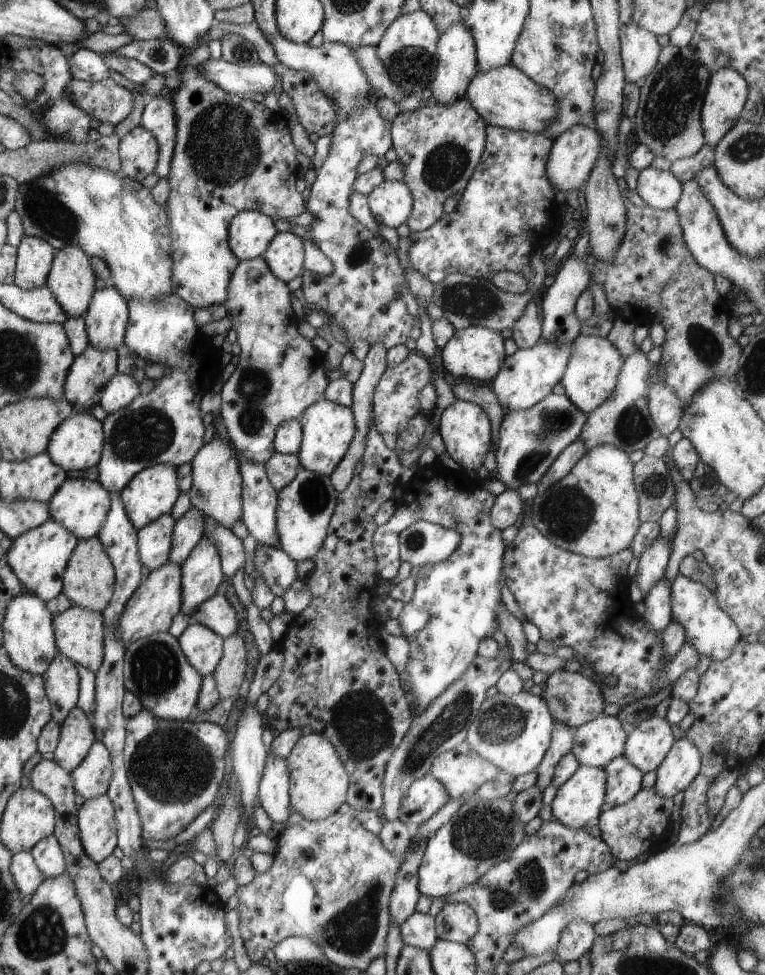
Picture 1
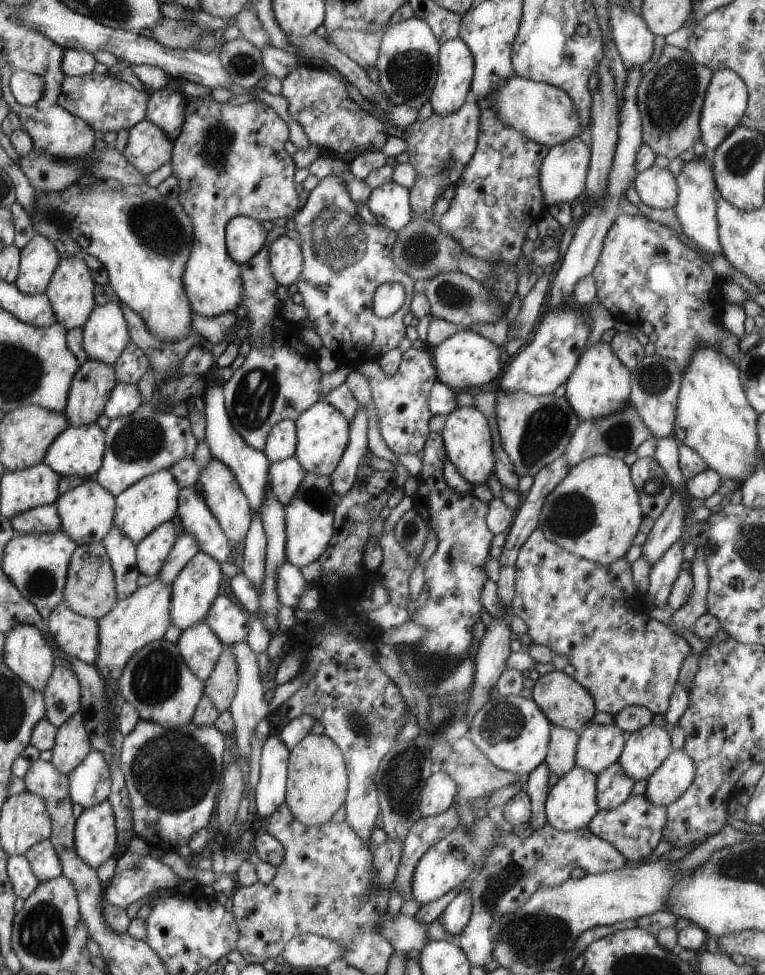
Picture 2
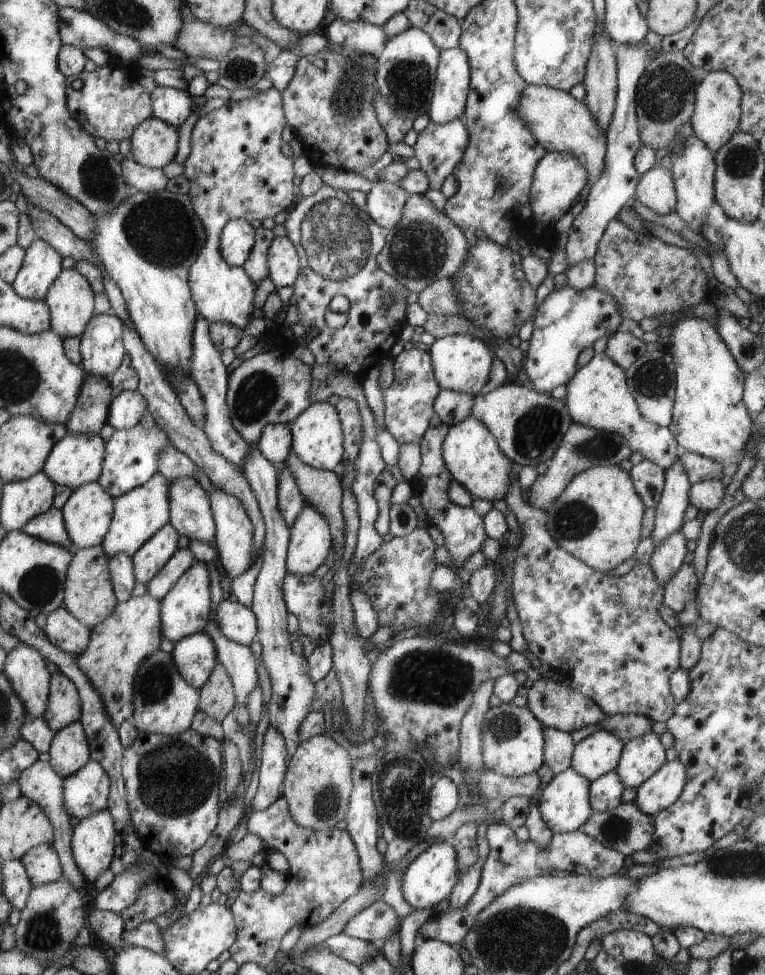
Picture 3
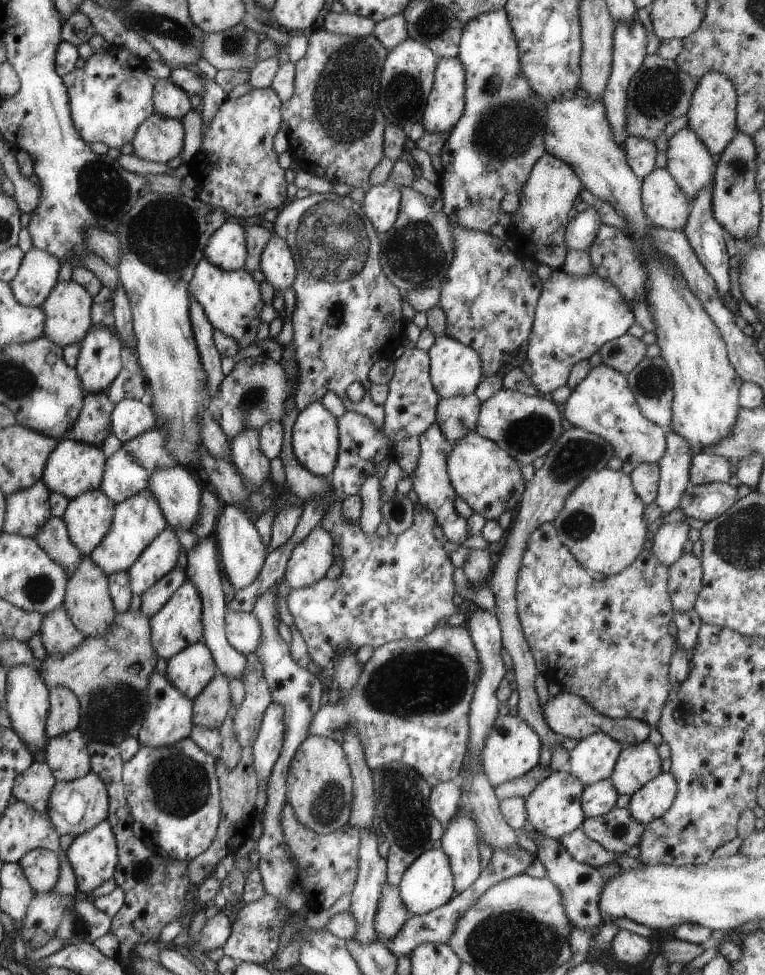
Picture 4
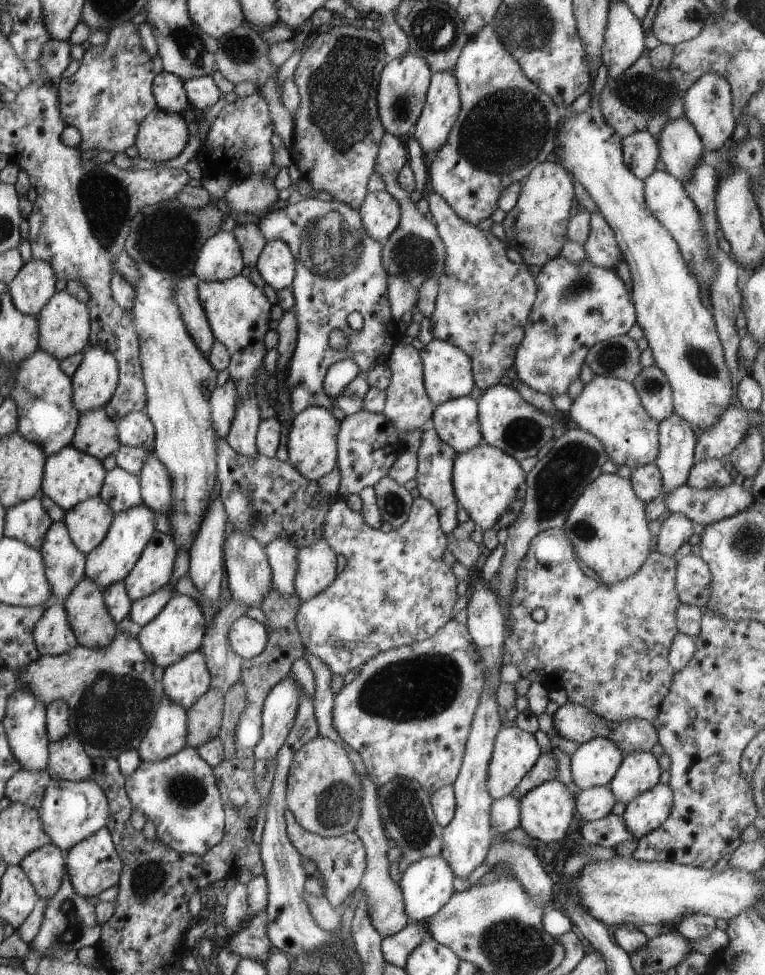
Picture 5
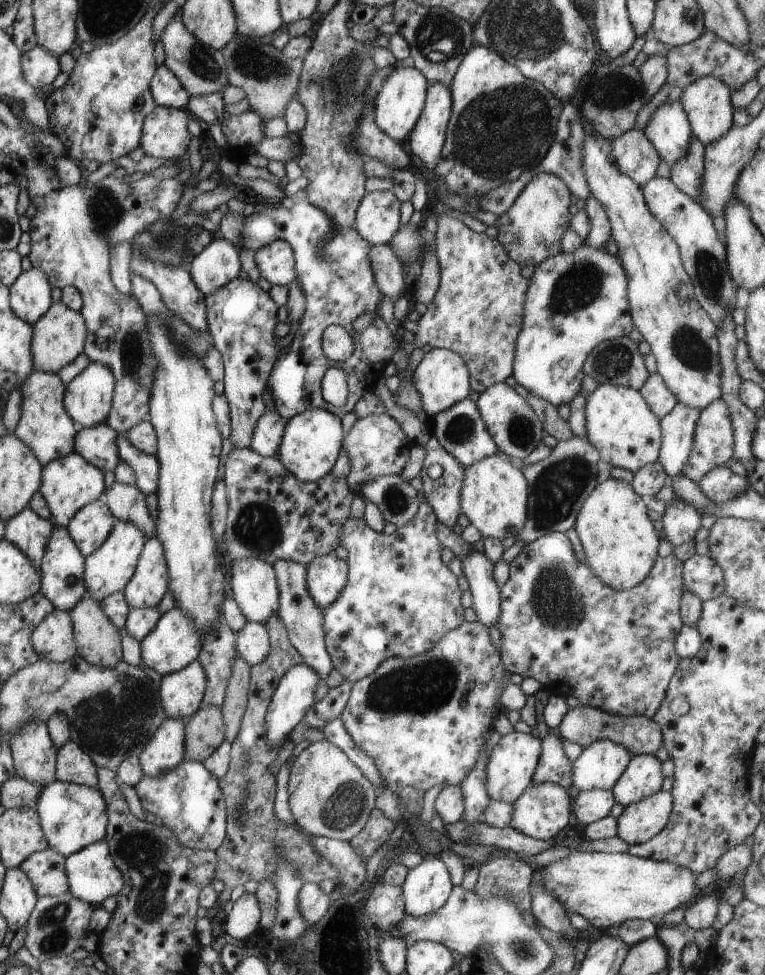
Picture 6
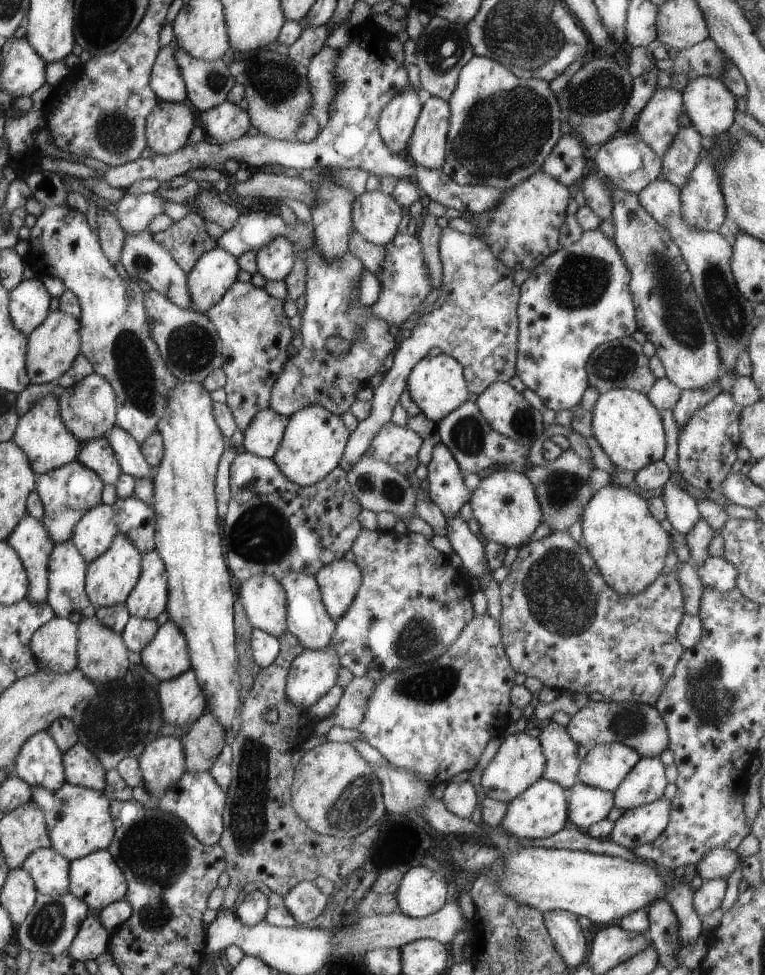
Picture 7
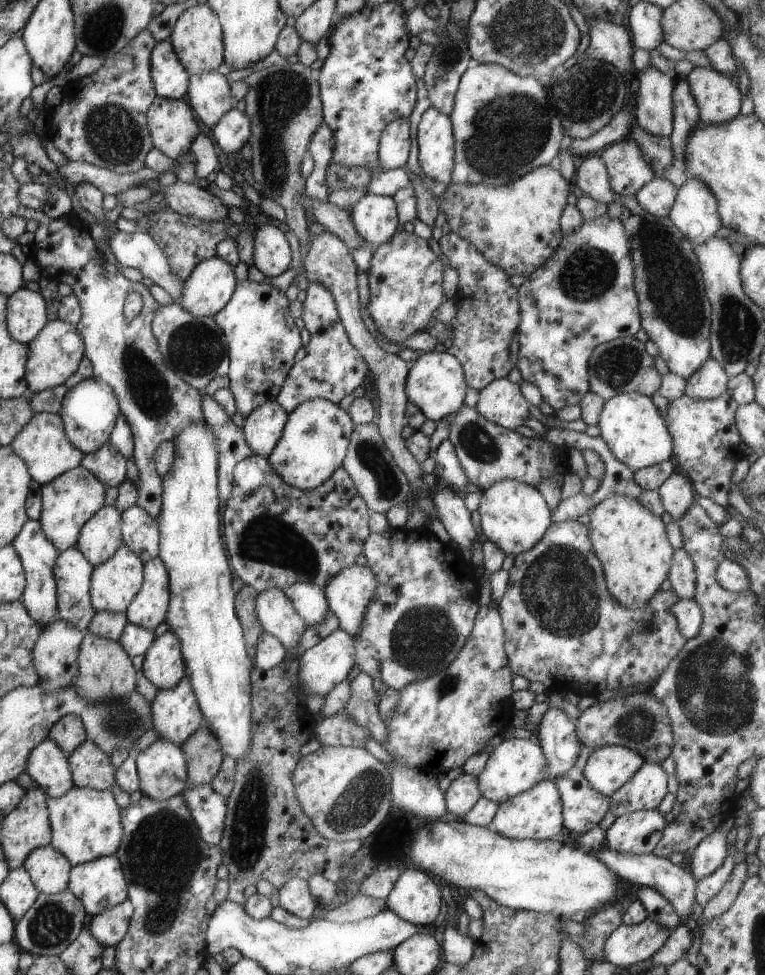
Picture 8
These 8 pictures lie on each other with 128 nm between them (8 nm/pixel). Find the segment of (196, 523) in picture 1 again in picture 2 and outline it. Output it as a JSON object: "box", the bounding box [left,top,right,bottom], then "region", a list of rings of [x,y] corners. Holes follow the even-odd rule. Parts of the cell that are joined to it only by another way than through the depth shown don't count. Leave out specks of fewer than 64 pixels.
{"box":[155,533,198,585],"region":[[[185,533],[177,535],[171,550],[167,553],[159,572],[155,575],[163,584],[170,585],[187,561],[198,551],[195,537]]]}

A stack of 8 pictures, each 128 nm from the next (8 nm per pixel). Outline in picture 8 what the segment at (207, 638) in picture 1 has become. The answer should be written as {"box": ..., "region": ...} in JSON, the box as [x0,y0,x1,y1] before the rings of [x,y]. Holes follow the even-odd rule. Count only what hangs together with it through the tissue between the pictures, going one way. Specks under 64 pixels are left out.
{"box":[149,676,204,746],"region":[[[185,676],[173,688],[157,689],[149,710],[150,726],[157,732],[158,738],[177,746],[204,723],[202,712]]]}

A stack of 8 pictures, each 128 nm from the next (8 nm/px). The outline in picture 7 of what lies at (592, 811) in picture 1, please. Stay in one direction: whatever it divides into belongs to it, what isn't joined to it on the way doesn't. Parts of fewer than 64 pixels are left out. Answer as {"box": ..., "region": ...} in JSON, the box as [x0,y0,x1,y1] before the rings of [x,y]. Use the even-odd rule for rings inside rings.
{"box":[498,778,568,840],"region":[[[539,778],[507,803],[507,810],[504,812],[503,818],[499,821],[498,826],[503,832],[515,839],[535,840],[551,836],[568,824],[566,796],[566,789],[562,786],[559,786],[556,782]]]}

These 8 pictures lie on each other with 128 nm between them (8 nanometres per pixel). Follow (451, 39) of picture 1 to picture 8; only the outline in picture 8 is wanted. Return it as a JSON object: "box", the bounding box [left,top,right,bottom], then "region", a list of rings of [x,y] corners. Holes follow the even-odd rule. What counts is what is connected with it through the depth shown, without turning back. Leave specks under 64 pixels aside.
{"box":[415,106,454,187],"region":[[[429,106],[421,115],[415,132],[418,164],[423,174],[444,187],[450,182],[454,140],[451,121],[446,114]]]}

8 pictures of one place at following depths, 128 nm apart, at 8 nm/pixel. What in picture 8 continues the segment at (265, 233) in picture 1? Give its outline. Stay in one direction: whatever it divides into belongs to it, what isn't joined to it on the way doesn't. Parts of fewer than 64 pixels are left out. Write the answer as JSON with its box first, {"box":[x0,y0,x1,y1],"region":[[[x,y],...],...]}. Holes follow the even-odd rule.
{"box":[177,254,238,317],"region":[[[216,254],[203,259],[195,265],[189,276],[182,282],[182,289],[177,303],[196,317],[211,317],[223,308],[231,298],[238,280],[233,275],[233,267],[221,260]]]}

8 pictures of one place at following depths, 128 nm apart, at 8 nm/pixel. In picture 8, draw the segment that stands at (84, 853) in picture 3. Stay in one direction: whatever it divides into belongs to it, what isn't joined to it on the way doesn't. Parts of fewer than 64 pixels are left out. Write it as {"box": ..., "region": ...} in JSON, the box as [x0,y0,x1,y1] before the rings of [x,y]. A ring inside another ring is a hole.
{"box":[67,855,126,917],"region":[[[115,855],[99,857],[72,866],[67,889],[79,899],[88,917],[126,899],[126,880]]]}

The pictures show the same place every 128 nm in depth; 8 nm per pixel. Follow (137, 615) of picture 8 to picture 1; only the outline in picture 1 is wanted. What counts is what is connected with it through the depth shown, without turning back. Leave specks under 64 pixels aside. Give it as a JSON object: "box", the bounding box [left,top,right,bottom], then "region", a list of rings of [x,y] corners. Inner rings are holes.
{"box":[136,513,174,571],"region":[[[167,513],[136,532],[139,560],[149,571],[159,568],[168,560],[173,527],[174,520]]]}

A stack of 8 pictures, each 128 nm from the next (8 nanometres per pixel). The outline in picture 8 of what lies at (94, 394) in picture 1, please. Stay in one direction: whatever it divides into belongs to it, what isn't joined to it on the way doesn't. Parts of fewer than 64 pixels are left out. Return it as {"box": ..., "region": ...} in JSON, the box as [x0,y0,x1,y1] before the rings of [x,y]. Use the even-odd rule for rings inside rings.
{"box":[80,441,126,488],"region":[[[107,441],[95,452],[84,454],[80,460],[80,466],[86,468],[95,475],[99,482],[108,488],[121,484],[125,480],[126,458]]]}

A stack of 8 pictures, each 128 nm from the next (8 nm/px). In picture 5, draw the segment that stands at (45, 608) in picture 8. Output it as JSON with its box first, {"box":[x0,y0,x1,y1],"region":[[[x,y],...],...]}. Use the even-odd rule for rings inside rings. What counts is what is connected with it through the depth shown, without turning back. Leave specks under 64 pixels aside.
{"box":[3,493,52,550],"region":[[[38,493],[6,509],[3,537],[21,541],[37,550],[41,548],[44,534],[52,520],[41,506],[40,498],[41,494]]]}

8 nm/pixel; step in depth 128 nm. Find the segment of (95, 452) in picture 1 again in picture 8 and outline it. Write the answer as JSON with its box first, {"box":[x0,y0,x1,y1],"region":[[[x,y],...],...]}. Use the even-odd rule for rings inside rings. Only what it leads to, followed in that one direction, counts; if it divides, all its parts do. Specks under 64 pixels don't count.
{"box":[38,466,105,552],"region":[[[81,466],[63,472],[41,487],[41,512],[38,521],[47,540],[59,552],[76,544],[83,524],[103,506],[105,489],[92,472]]]}

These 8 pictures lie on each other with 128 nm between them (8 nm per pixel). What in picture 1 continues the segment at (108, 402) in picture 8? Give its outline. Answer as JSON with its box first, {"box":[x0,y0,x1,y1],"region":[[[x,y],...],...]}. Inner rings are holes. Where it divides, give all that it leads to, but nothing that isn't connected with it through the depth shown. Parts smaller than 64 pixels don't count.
{"box":[82,284,128,351],"region":[[[107,284],[102,290],[94,289],[89,306],[82,317],[86,326],[88,344],[92,347],[100,351],[107,351],[108,349],[116,349],[123,344],[128,308],[126,300],[115,287]]]}

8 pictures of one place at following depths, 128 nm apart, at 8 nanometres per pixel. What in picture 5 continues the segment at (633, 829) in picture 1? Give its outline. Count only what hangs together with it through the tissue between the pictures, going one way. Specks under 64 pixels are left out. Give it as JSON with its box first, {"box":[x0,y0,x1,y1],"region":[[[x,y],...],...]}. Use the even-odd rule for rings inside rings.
{"box":[579,813,634,848],"region":[[[607,813],[603,818],[585,821],[579,830],[587,844],[615,848],[619,843],[634,838],[620,816]]]}

